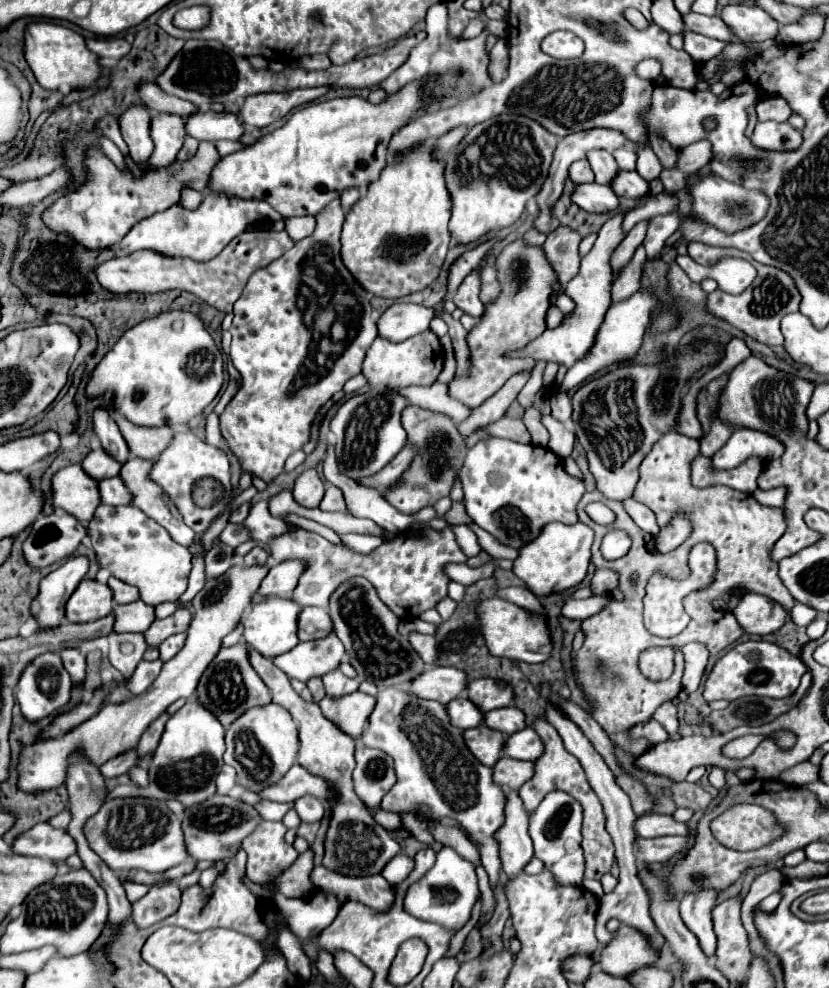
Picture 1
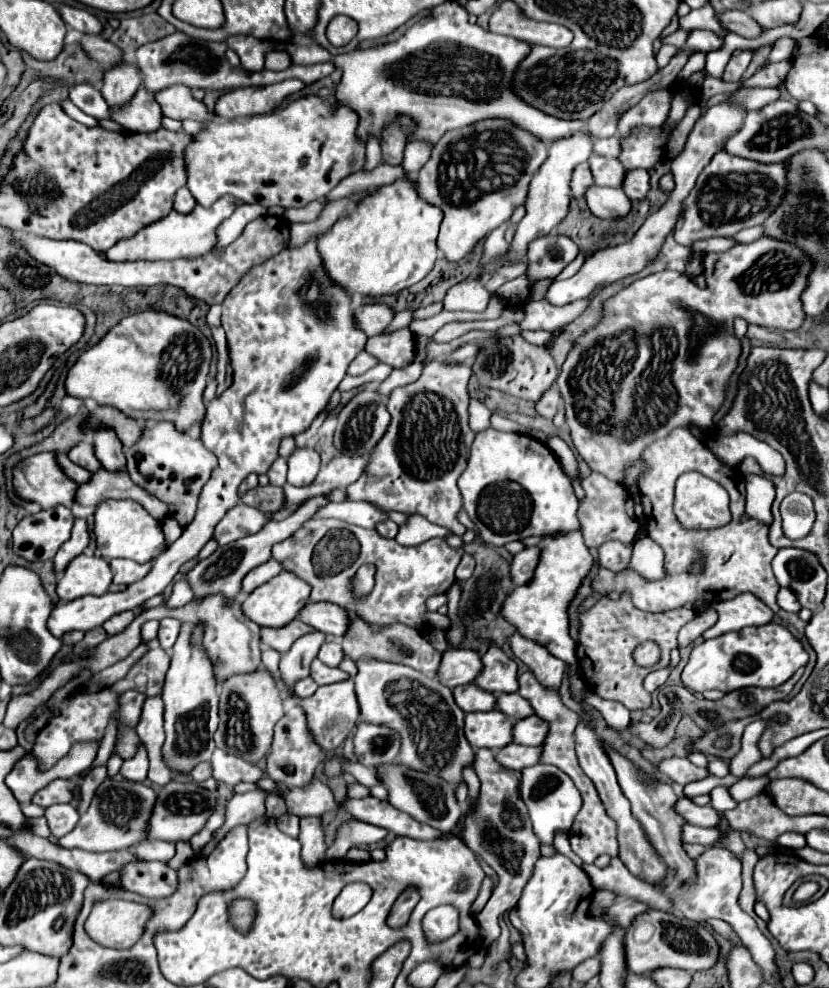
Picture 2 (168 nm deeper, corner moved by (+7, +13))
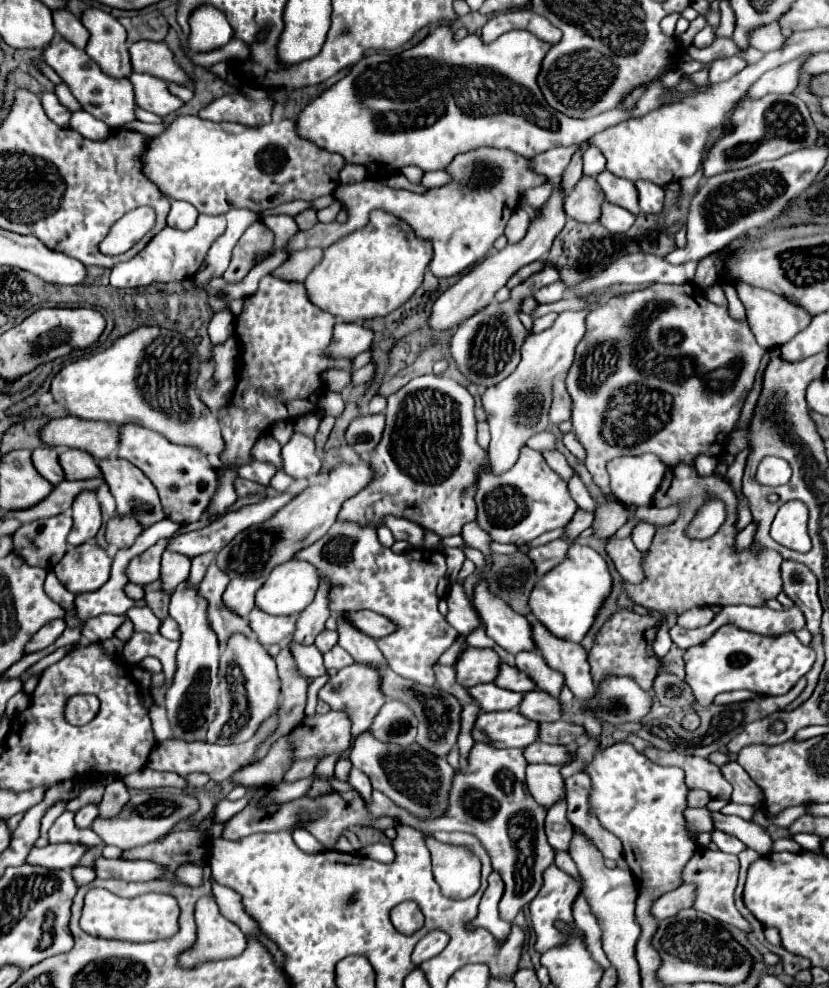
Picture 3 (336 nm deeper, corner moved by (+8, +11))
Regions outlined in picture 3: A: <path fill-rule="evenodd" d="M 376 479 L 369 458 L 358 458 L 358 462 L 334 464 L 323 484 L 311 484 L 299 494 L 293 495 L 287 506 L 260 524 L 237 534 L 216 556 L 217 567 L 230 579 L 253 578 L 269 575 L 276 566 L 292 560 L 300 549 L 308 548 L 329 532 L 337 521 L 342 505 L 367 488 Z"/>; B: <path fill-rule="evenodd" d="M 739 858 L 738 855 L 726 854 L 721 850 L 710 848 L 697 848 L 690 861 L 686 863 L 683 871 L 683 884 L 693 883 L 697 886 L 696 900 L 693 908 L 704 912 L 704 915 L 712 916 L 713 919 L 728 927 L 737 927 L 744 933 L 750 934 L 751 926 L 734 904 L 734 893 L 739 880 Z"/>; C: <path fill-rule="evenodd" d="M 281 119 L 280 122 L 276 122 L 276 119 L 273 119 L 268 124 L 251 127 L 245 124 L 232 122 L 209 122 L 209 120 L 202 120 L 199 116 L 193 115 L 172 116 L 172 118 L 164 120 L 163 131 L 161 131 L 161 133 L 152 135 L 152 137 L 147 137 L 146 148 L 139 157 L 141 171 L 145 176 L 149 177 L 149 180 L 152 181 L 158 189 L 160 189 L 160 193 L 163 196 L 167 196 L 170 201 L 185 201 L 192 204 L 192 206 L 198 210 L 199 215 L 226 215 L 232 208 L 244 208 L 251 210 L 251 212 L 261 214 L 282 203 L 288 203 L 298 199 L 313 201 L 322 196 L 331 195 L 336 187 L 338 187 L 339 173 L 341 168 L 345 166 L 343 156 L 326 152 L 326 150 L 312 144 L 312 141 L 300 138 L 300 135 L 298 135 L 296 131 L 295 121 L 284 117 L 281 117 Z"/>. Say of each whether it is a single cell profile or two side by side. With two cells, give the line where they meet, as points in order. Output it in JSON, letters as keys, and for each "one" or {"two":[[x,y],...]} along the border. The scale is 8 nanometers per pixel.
{"A":"one","B":"one","C":"one"}

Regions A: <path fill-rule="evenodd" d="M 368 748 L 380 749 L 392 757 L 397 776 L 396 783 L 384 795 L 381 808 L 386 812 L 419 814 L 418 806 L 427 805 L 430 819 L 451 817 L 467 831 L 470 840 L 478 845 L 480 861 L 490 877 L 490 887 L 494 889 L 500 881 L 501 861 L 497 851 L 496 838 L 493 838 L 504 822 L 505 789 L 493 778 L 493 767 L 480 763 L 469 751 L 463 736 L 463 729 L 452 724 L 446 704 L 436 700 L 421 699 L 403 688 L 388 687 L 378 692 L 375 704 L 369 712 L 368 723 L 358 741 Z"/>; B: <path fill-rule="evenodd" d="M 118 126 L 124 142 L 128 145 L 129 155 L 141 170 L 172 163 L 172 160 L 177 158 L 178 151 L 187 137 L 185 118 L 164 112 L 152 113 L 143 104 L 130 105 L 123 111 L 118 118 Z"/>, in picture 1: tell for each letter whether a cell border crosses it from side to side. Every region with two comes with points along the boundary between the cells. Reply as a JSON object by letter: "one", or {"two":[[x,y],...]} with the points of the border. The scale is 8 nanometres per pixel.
{"A":"one","B":{"two":[[152,113],[148,123],[148,136],[152,142],[151,153],[145,160],[137,163]]}}

